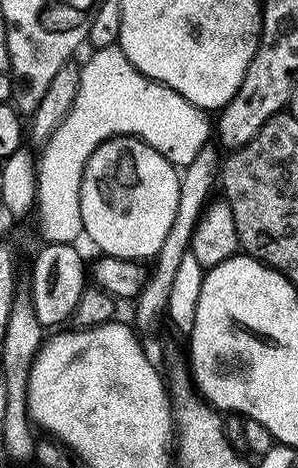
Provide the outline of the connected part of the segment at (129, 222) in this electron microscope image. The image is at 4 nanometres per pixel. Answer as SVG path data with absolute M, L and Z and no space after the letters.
M124 137L110 139L93 153L83 174L81 185L81 223L86 238L95 242L95 247L109 258L149 261L154 260L169 237L173 221L177 221L177 209L181 205L181 175L168 159L161 157L140 139Z

